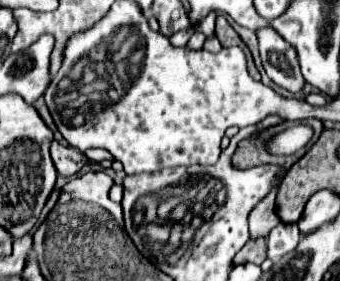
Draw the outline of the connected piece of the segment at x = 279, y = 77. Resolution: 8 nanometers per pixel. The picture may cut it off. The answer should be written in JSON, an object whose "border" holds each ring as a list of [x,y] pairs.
{"border":[[[270,25],[256,29],[256,37],[258,37],[260,57],[262,57],[266,75],[276,85],[292,93],[300,91],[304,85],[304,77],[300,73],[300,65],[298,65],[296,51],[292,49],[292,45],[288,45]]]}

